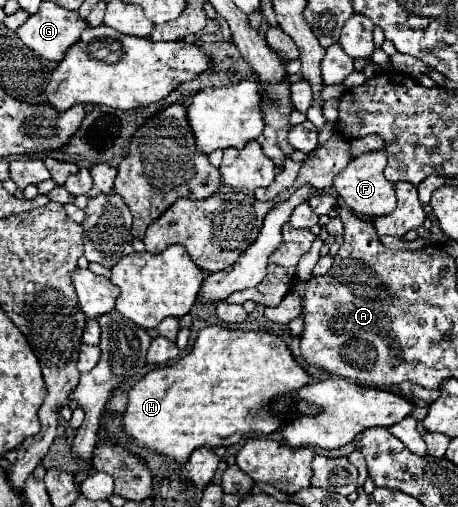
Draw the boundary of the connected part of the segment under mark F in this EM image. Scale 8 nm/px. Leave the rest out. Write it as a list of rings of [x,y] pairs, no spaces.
[[[369,151],[369,153],[363,153],[359,157],[351,159],[351,165],[347,165],[347,169],[343,169],[343,173],[339,173],[339,177],[335,177],[333,185],[339,193],[339,197],[343,197],[345,203],[355,213],[361,213],[365,217],[379,217],[379,215],[387,215],[395,209],[395,205],[397,205],[395,185],[385,179],[385,175],[383,175],[385,165],[387,165],[385,151]]]

